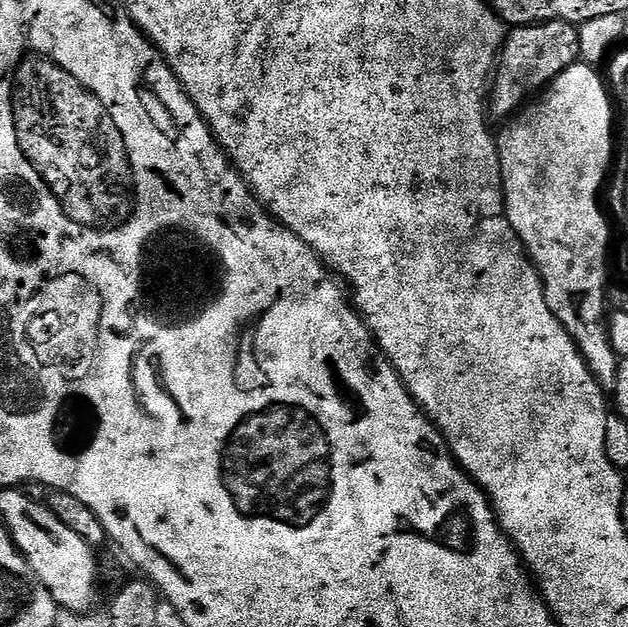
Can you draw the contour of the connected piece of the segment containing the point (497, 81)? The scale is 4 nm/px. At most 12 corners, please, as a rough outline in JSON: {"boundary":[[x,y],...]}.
{"boundary":[[574,23],[515,27],[490,110],[514,116],[580,62]]}

